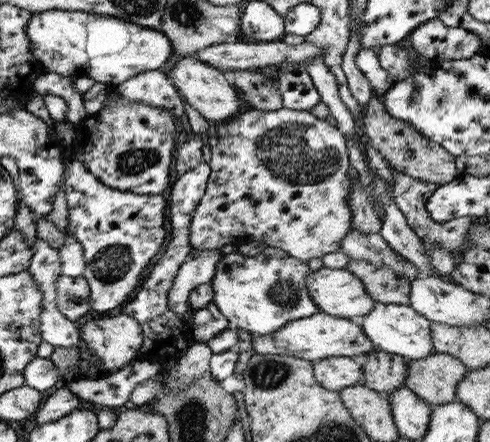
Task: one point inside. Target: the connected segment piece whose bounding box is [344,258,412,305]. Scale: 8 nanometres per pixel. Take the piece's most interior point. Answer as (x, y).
(385, 286)

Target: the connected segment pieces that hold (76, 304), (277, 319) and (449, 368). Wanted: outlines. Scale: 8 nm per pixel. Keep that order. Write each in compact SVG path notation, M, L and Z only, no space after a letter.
M61 274L57 280L56 306L76 323L91 308L90 294L88 280L83 275L70 277Z
M235 249L232 253L221 255L215 266L212 300L228 319L230 326L248 330L254 335L272 335L292 320L320 312L306 284L310 272L308 263L298 258L266 257L263 253L246 256Z
M437 351L422 360L408 360L407 364L409 372L405 386L432 407L457 400L458 382L470 369L457 357Z

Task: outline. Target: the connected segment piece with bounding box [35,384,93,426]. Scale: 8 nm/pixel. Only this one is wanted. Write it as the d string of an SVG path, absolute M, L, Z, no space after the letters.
M60 384L48 393L45 404L42 404L41 410L36 415L35 426L54 422L70 414L75 408L85 405L93 406L92 402L85 402L80 397L74 396L66 385Z

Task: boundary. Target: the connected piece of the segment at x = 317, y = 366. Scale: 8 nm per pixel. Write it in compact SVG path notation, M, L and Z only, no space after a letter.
M336 356L314 361L314 376L327 389L341 392L344 388L362 385L364 371L356 358Z

